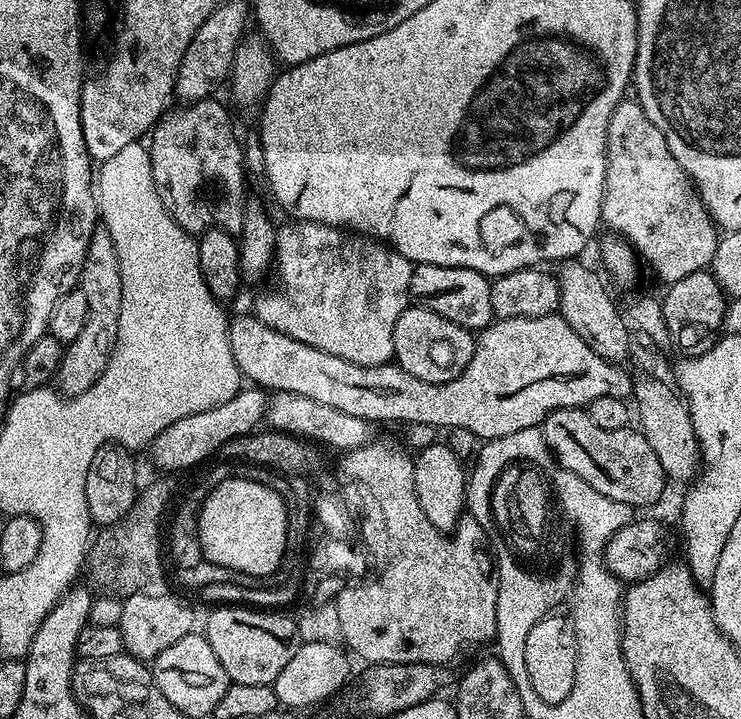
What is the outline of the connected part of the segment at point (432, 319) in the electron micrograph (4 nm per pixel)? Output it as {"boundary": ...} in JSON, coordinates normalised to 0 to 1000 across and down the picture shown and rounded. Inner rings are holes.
{"boundary":[[[552,426],[537,437],[537,448],[532,448],[532,501],[548,520],[559,520],[559,526],[570,526],[570,531],[601,534],[634,503],[642,485],[638,463],[629,456],[619,456],[613,448],[596,442],[596,437],[586,437],[586,431],[575,431],[565,426]]]}

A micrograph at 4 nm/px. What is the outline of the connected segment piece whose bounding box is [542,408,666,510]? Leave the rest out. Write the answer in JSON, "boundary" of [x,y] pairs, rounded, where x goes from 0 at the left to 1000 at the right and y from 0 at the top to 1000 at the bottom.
{"boundary":[[[754,567],[734,583],[731,599],[744,638],[750,638],[749,644],[754,650],[780,659],[780,665],[789,670],[796,670],[796,676],[802,676],[807,687],[818,687],[818,693],[829,693],[829,698],[845,698],[858,709],[864,709],[868,701],[883,700],[895,687],[899,663],[893,643],[888,643],[888,631],[883,631],[883,620],[872,615],[869,602],[857,594],[812,598],[812,592],[802,592],[802,587],[796,587],[788,567]]]}

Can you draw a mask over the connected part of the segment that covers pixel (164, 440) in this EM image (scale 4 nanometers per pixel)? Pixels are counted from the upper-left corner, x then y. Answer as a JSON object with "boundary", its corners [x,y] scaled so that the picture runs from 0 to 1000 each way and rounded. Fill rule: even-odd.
{"boundary":[[[344,537],[325,538],[324,547],[310,559],[293,567],[273,570],[267,576],[256,576],[251,581],[240,581],[213,609],[208,609],[202,619],[205,640],[213,650],[221,651],[223,658],[239,659],[247,651],[259,651],[263,645],[274,643],[279,634],[286,634],[298,627],[305,615],[323,613],[337,601],[344,601],[352,594],[362,570],[362,551],[358,541]]]}

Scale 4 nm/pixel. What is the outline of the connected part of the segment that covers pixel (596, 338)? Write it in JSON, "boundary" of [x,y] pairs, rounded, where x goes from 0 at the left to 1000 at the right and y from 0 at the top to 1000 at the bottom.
{"boundary":[[[777,359],[764,360],[754,369],[756,378],[749,380],[749,387],[756,394],[754,438],[771,453],[775,465],[780,465],[780,470],[785,470],[785,476],[791,476],[791,481],[796,481],[796,487],[807,492],[807,498],[842,503],[842,499],[846,495],[849,499],[850,495],[850,478],[848,484],[850,452],[843,435],[838,430],[835,434],[830,420],[821,413],[811,380],[798,378],[791,369],[781,367],[783,364]]]}

